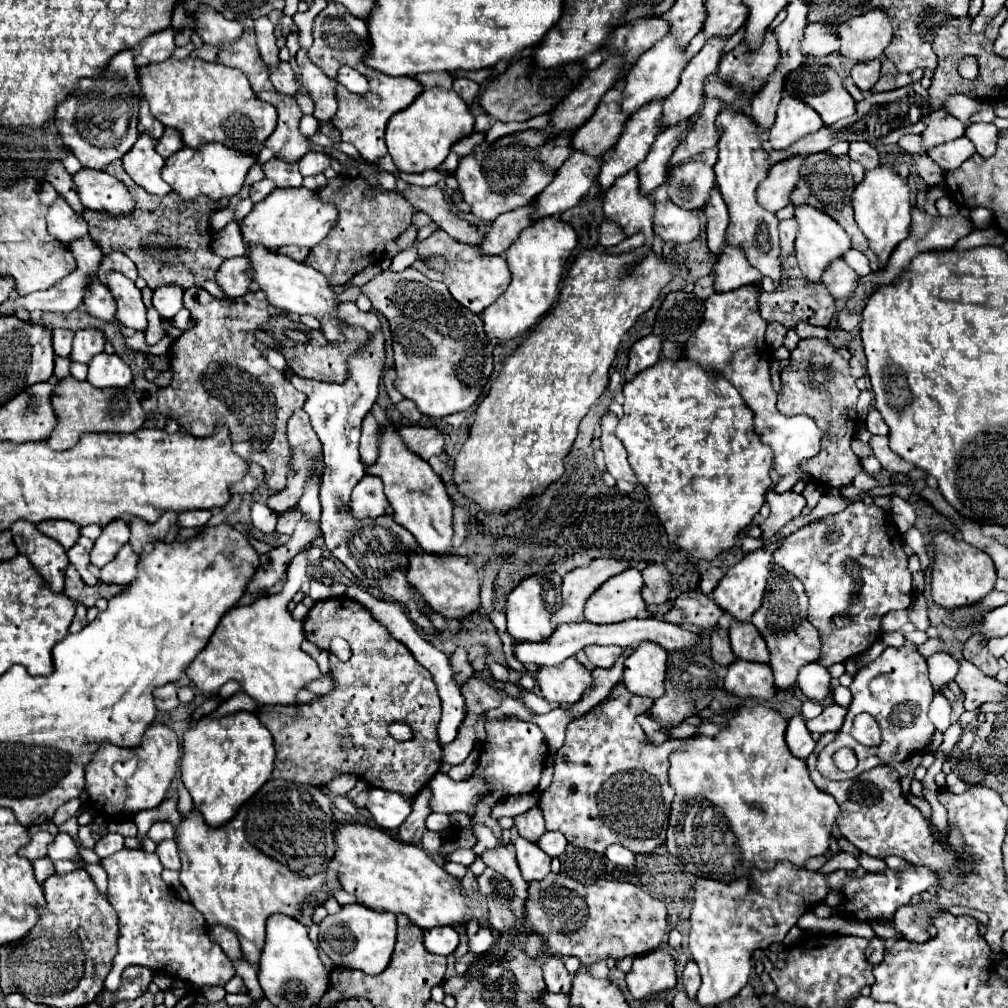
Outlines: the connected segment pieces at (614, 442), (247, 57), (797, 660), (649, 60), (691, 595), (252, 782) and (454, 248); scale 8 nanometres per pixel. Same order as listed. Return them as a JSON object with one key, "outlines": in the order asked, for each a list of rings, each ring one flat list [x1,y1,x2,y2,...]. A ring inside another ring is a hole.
{"outlines":[[[606,413,602,417,602,451,604,451,604,461,606,461,606,469,608,473,616,479,616,481,630,481,634,485,638,485,636,473,632,471,628,459,626,459,626,449,622,445,622,441,614,435,614,429,618,425,618,417,614,413]],[[246,29,246,33,230,47,220,51,220,61,226,63,228,67,240,69,254,91,262,89,274,89,272,83,268,81,268,71,260,61,260,53,256,47,256,35,252,29]],[[774,569,768,577,768,587,762,607,752,617,752,625,758,629,758,633,764,637,770,649,770,667,774,673,776,691,786,691,792,685,796,685,800,667,818,661,820,657,822,639,818,631,810,625,806,613,808,613,808,597,804,593,802,583,796,577,790,577,790,573,782,573,780,569]],[[666,33,654,47,650,47,648,51,642,53,642,57,638,57,634,67,626,75,622,109,630,109,630,115,632,115,636,109,646,105,646,101,652,101,652,99,658,99,658,97,668,97,676,89,680,73,684,71,686,65,688,65,686,49,678,45,678,41,672,33]],[[688,591,674,601,674,605,668,609,664,619,676,625,686,623,686,625,710,629,710,627,716,627,722,613,724,611,718,609,718,605,708,595,698,591]],[[248,711,222,719,202,717,188,727,180,761,184,787,190,791,194,809,202,813,204,821,210,827,222,827,270,779,274,763,272,735,258,717]],[[438,231,438,233,440,235,430,235,428,239,424,239,418,245,418,249,426,249,426,255,450,255,450,273,446,273,446,275,434,273,422,261,416,261,412,267,418,269,420,273,428,275,434,281,444,281,450,289,450,295,462,307,470,309,472,313,482,313,482,309,486,309,486,305,492,305,510,283,510,271,508,271,506,259,502,255,486,255,474,245,458,243,452,237,448,237,446,233,442,233,442,231],[432,239,436,239,436,241,432,241]]]}

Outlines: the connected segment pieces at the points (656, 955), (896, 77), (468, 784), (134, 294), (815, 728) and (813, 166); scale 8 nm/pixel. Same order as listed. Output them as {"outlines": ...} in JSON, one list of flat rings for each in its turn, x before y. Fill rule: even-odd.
{"outlines":[[[656,949,654,953,636,957,630,973,626,975,626,983,632,997,638,1001,650,999,662,991,670,991,676,985,674,959,670,951]],[[886,59,882,63,880,79,874,85,874,91,892,91,892,89,898,89,902,85,908,85,908,83,914,83,914,81,920,81,920,79,922,79,922,69,914,69,910,73,900,73,896,69,896,65,890,59]],[[520,719,490,721,486,723,486,741,482,743,478,767,472,773,472,777,464,781,452,781,446,773,438,773,438,779,432,779,428,783,432,791,430,809,446,815,462,811,470,817,471,823,490,825,495,837,502,842,502,829,498,820,490,817,492,805,502,797,534,793,546,763,546,755,548,747,544,741,544,733,538,725]],[[110,273,108,289,116,299,118,319,134,331,146,331,148,321,140,289,128,277,122,277,122,273]],[[830,705,826,707,816,719,808,721,808,731,810,733,828,733,828,731,840,731,842,723,844,723,844,715,846,709,840,705]],[[826,151,824,153,808,155,806,157,806,163,802,165,802,177,804,178,798,182,794,193,792,193,792,197,790,197,792,205,810,205,810,207,816,207,816,209,824,211,826,215,830,215,850,235,852,247,858,249,858,251,862,251,870,259,870,267,872,269,878,269,878,257,868,249,868,241,866,241,864,233,858,229,858,225,854,221,852,191,854,191,856,183,852,179,852,173,850,173,850,167,848,167,848,159,846,157,834,157,834,155,826,153],[814,173,820,173,820,176,814,175],[814,178,820,178,820,187,814,187,818,186,818,183,816,183,817,180,814,180]]]}

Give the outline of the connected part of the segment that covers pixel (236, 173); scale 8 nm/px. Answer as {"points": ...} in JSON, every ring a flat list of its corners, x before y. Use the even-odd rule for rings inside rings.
{"points":[[202,145,198,149,184,147,166,159,162,179,172,187,174,193,180,195,182,201,192,201,198,195,222,199,232,197,242,189,244,177,254,163,256,157,250,157,250,153,234,153,234,149,226,149,224,145]]}

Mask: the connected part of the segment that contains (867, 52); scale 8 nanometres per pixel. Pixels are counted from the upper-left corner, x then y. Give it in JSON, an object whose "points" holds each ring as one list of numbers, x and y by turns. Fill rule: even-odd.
{"points":[[870,9,866,13,842,23,838,27,838,35,842,41,842,47,840,47,842,55,856,59,856,61,878,59,884,53,884,49,888,47,888,43,892,41,892,21,890,21,890,15,886,9]]}

